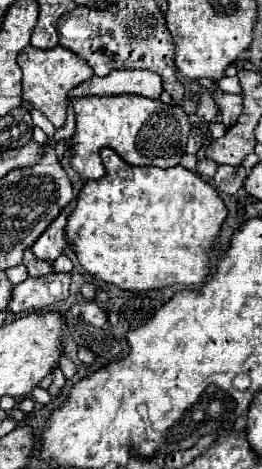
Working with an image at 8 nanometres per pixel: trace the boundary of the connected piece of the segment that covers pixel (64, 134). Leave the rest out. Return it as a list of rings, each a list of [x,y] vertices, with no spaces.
[[[69,106],[67,124],[55,132],[55,140],[69,140],[69,138],[73,136],[73,132],[75,132],[75,114],[73,114],[73,110],[71,110],[71,106]]]

